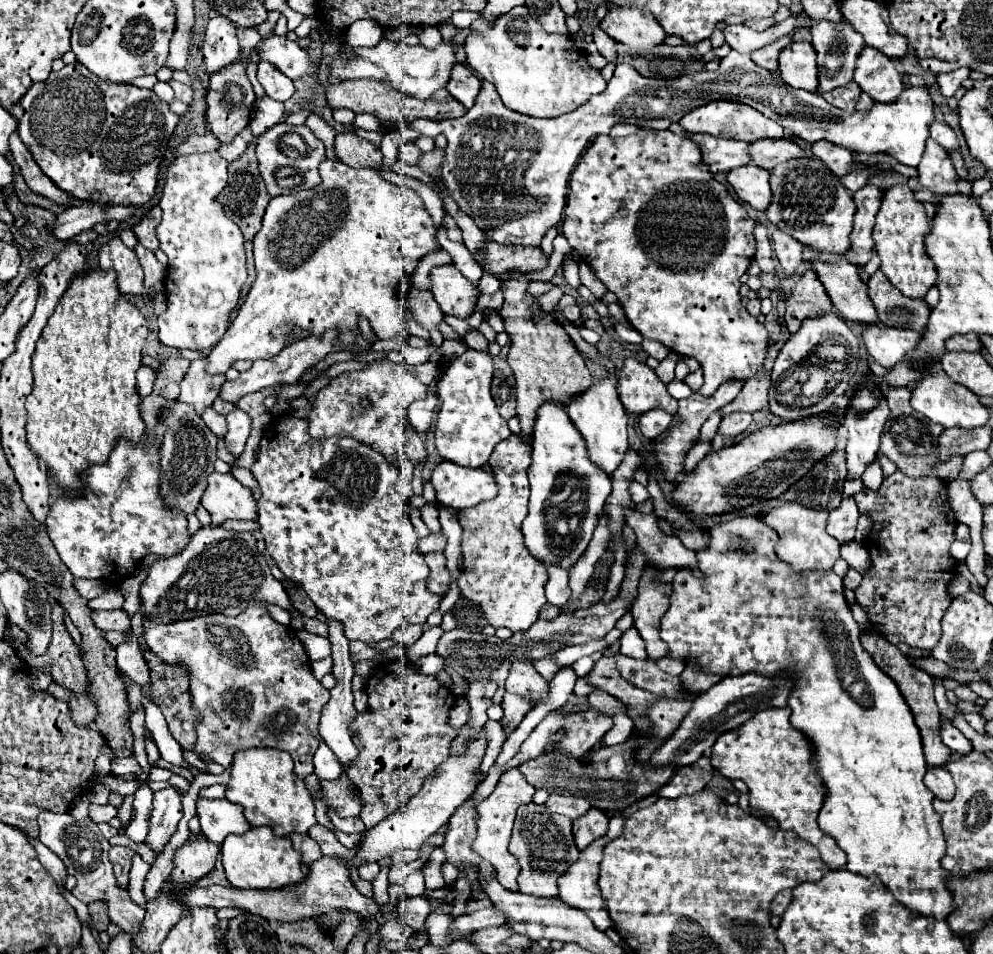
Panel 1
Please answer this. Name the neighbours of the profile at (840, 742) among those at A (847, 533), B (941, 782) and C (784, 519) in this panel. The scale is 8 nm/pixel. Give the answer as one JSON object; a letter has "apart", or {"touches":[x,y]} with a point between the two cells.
{"A":"apart","B":{"touches":[926,785]},"C":{"touches":[785,560]}}

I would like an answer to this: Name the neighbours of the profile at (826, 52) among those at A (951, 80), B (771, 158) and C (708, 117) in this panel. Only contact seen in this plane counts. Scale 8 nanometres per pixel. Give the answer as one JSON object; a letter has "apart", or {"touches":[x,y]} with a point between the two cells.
{"A":"apart","B":"apart","C":"apart"}

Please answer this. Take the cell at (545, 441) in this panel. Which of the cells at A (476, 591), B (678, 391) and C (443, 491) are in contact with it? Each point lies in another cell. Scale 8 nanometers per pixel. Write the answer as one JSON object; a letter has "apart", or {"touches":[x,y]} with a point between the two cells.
{"A":{"touches":[527,507]},"B":"apart","C":"apart"}

